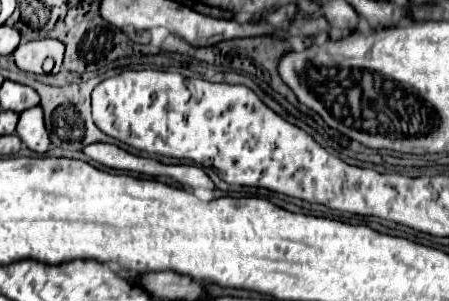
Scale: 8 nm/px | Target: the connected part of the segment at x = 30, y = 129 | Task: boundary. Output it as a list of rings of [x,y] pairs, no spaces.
[[[32,107],[20,113],[18,119],[18,127],[16,127],[16,135],[22,139],[22,143],[36,151],[36,153],[46,153],[48,145],[50,145],[50,137],[48,131],[44,127],[44,115],[42,115],[42,107]]]

